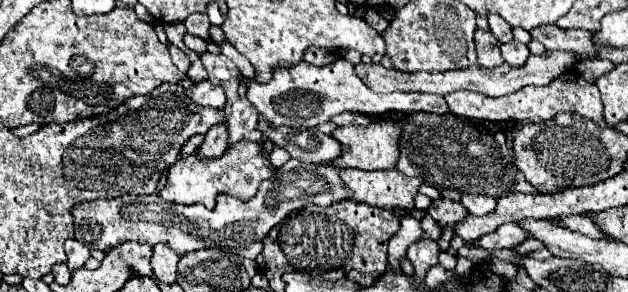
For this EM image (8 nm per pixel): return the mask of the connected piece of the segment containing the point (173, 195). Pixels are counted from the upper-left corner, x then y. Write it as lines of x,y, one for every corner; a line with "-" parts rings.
240,141
226,149
226,153
218,159
200,157
198,153
192,153
188,157
178,159
170,169
166,177
166,185
160,191
160,197
168,203
202,203
206,209
212,209
216,205
218,195
232,195
236,199
252,199
256,195
258,185
266,179
272,179
276,173
276,167
270,163
270,155
262,153
264,141

